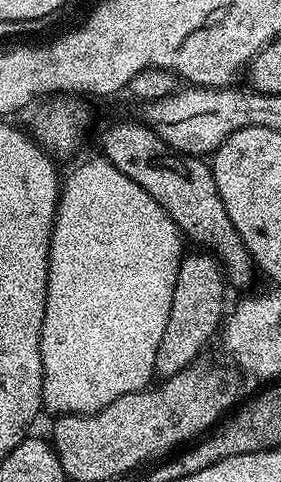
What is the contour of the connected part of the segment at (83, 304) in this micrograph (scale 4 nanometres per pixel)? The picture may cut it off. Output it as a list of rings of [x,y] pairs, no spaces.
[[[103,157],[88,159],[81,167],[72,171],[72,176],[63,180],[60,189],[60,204],[56,207],[56,224],[52,230],[50,241],[50,257],[48,258],[48,292],[46,293],[46,317],[42,321],[42,337],[40,338],[40,352],[44,366],[44,401],[43,406],[62,415],[93,415],[96,411],[106,409],[118,397],[126,397],[126,393],[145,390],[148,383],[156,375],[156,354],[158,345],[162,345],[162,333],[166,333],[166,321],[170,321],[170,301],[174,301],[174,285],[178,281],[180,260],[186,254],[185,240],[182,238],[176,222],[173,221],[126,173],[122,173],[114,164]]]

